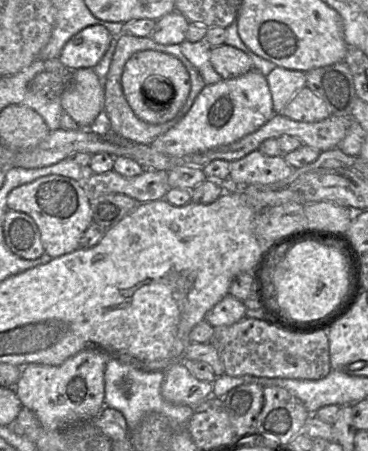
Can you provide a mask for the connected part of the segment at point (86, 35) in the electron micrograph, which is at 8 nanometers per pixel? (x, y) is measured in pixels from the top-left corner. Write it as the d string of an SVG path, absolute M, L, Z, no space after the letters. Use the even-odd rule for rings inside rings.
M103 25L86 27L66 43L59 60L70 70L94 68L109 49L113 38Z

